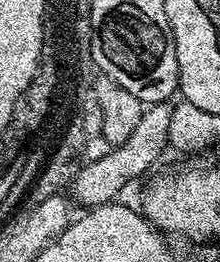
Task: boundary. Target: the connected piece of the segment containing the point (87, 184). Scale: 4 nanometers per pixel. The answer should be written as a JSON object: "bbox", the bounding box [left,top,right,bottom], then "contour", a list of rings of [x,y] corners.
{"bbox":[70,102,173,209],"contour":[[[162,102],[145,108],[139,126],[132,131],[127,142],[115,146],[107,156],[92,162],[85,162],[70,184],[71,198],[75,204],[91,209],[98,205],[111,204],[122,189],[130,182],[142,176],[167,148],[170,119],[173,106]]]}

